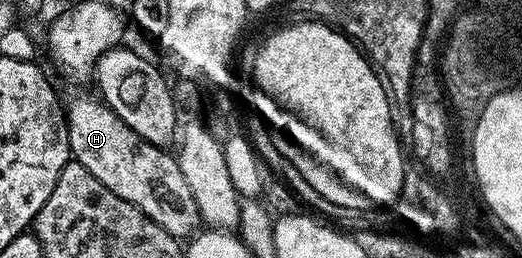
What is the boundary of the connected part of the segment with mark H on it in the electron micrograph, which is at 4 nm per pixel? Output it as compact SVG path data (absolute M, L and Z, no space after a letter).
M79 90L65 102L72 159L89 168L109 192L121 196L121 200L129 200L129 204L145 212L149 220L165 228L165 232L174 238L183 240L194 235L201 226L197 200L193 200L193 192L189 192L189 183L185 181L174 153L137 136L137 132L116 116L106 102L91 94Z

